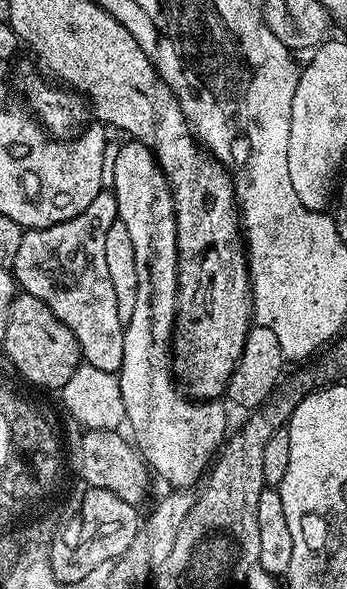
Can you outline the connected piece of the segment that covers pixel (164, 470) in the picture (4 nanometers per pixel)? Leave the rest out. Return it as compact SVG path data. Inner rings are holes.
M124 141L120 148L115 151L110 159L110 190L114 198L118 201L117 220L126 225L130 233L130 242L134 245L135 265L138 269L138 298L134 304L134 314L130 316L130 321L124 324L124 340L122 341L122 365L118 372L120 388L122 389L122 405L124 406L124 418L126 427L132 430L130 434L131 442L134 444L140 456L148 464L153 472L156 471L169 484L172 489L192 489L205 478L210 464L217 458L218 452L229 434L228 415L224 412L225 404L220 401L193 401L177 384L174 382L172 373L172 332L176 330L176 298L178 297L178 241L176 240L176 214L174 213L174 201L172 200L172 190L168 184L168 179L164 175L164 170L156 162L152 150L146 145L135 141Z

